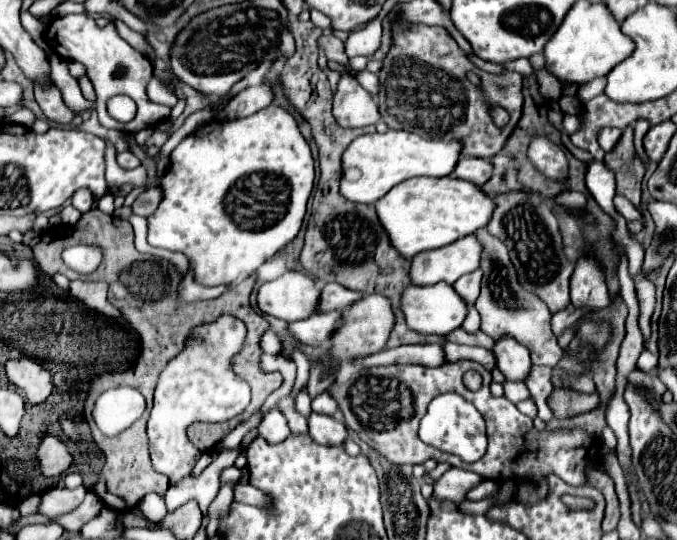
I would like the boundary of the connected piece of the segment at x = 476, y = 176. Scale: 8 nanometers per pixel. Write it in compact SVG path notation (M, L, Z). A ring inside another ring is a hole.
M461 158L453 176L463 180L473 180L477 186L483 186L493 176L493 164L485 158Z

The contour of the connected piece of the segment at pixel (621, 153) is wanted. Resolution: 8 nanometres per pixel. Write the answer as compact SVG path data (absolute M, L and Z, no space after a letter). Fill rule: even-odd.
M627 126L615 144L611 152L605 154L605 166L615 174L617 178L617 192L625 194L635 208L643 214L641 210L641 180L645 174L645 164L637 156L635 146L633 146L633 126Z

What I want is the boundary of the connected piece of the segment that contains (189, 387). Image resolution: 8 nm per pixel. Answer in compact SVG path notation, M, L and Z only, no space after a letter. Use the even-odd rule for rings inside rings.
M221 314L217 320L207 322L203 326L193 328L189 334L185 348L179 356L175 356L159 376L155 388L155 400L151 408L151 416L147 422L147 438L149 452L155 472L165 474L169 484L177 484L187 478L201 458L201 450L195 448L185 430L193 422L223 422L239 416L251 400L249 384L233 372L233 356L241 352L247 328L245 324L231 316ZM193 332L211 332L211 334L193 334Z

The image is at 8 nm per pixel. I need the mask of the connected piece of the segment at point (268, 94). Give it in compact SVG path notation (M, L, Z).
M261 84L261 86L249 86L241 90L237 96L231 98L227 108L217 116L219 120L235 120L243 116L251 116L263 108L267 108L273 102L273 86Z

